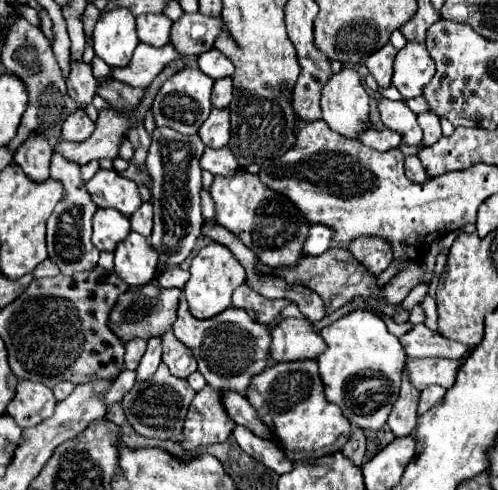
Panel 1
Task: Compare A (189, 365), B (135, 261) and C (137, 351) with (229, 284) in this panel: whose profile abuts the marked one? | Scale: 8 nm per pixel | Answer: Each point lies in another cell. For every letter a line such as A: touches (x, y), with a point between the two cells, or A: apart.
A: apart
B: apart
C: apart

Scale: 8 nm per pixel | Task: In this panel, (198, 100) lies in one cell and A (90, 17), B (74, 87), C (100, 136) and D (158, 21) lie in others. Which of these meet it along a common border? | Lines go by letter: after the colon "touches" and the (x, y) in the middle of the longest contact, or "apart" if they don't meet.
A: apart
B: apart
C: touches (163, 83)
D: apart

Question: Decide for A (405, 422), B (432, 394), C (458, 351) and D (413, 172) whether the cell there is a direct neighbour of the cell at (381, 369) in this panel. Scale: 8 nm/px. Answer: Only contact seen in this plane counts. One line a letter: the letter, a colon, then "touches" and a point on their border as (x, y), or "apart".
A: touches (397, 397)
B: apart
C: touches (403, 347)
D: apart

